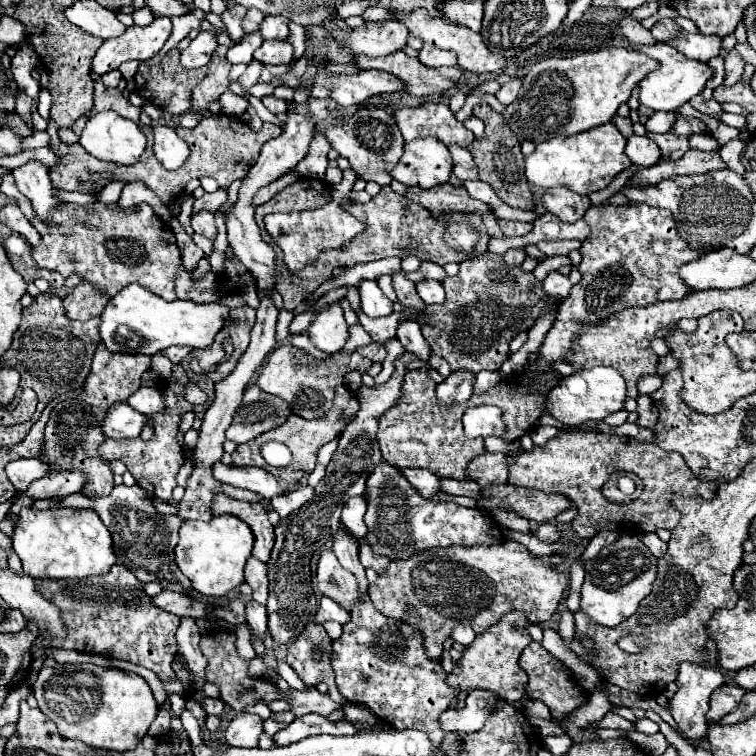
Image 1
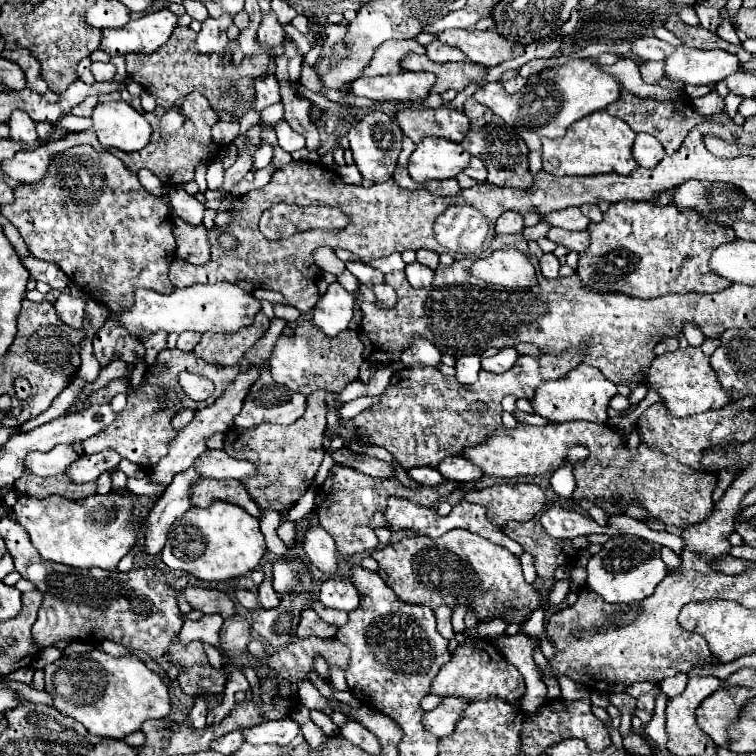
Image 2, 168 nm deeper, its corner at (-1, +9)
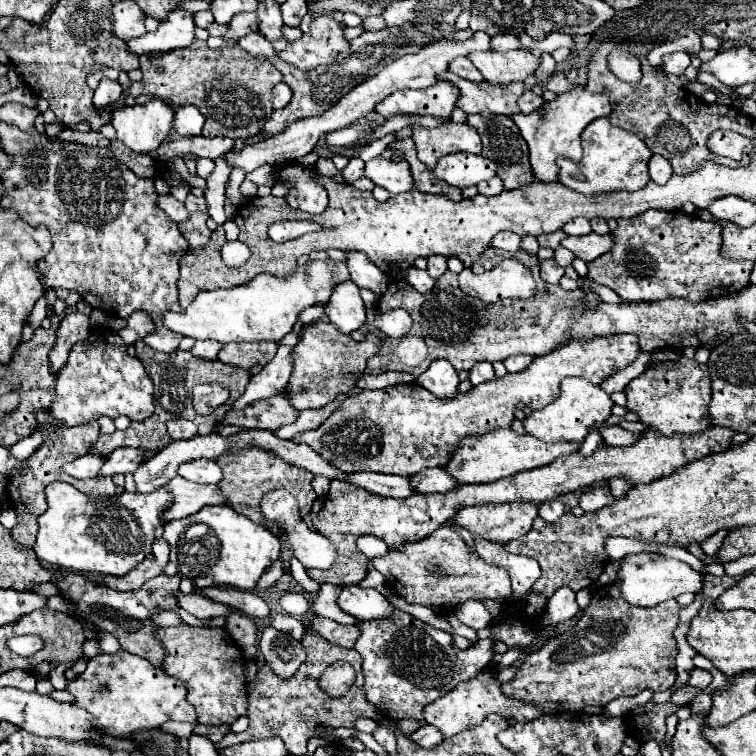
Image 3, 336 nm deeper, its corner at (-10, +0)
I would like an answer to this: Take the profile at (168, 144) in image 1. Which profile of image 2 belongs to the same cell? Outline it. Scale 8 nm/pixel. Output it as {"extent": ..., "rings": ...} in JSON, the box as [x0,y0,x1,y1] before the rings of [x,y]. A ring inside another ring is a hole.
{"extent":[160,106,184,134],"rings":[[[172,106],[164,112],[164,116],[160,118],[160,126],[162,126],[162,132],[164,134],[170,134],[170,132],[176,132],[182,124],[184,124],[184,114],[180,110],[180,106]]]}

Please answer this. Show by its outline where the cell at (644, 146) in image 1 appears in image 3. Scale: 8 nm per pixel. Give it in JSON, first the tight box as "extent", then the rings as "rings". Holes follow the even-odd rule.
{"extent":[649,155,673,185],"rings":[[[653,155],[649,159],[649,173],[651,173],[651,179],[659,185],[665,185],[669,181],[669,177],[673,175],[673,169],[669,165],[667,159],[663,159],[661,155]]]}

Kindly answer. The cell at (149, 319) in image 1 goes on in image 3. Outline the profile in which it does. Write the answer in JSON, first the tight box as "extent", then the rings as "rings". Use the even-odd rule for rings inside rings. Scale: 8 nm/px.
{"extent":[161,261,349,343],"rings":[[[309,261],[307,271],[297,269],[289,279],[279,279],[261,273],[247,285],[203,291],[185,309],[185,313],[163,313],[161,323],[163,327],[191,339],[215,339],[219,343],[281,341],[293,329],[301,309],[311,307],[315,303],[327,303],[331,297],[331,283],[343,281],[349,281],[349,271],[345,263]]]}

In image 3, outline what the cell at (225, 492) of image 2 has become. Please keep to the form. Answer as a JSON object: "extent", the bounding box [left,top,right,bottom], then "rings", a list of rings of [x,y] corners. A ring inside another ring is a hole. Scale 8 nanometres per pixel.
{"extent":[163,475,227,521],"rings":[[[179,475],[167,483],[169,493],[173,495],[173,505],[165,511],[163,519],[173,521],[181,517],[189,517],[201,511],[205,505],[225,505],[227,499],[217,485],[201,485],[183,481]]]}

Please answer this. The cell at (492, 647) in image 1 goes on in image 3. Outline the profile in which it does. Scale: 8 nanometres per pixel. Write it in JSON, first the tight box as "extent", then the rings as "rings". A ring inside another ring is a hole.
{"extent":[425,667,543,737],"rings":[[[485,667],[483,671],[479,671],[479,675],[459,683],[453,691],[449,691],[447,695],[443,695],[441,699],[437,699],[435,703],[429,703],[425,707],[425,721],[429,725],[435,725],[443,731],[445,737],[451,737],[451,735],[457,735],[473,725],[479,725],[489,713],[499,713],[507,719],[515,719],[515,721],[533,721],[533,719],[539,719],[543,715],[543,709],[535,703],[523,703],[523,701],[517,701],[517,699],[511,699],[507,697],[503,691],[501,691],[501,681],[497,677],[493,677],[497,673],[495,667]]]}

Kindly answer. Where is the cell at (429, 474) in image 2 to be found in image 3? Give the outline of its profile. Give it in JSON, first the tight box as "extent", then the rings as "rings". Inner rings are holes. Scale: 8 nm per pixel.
{"extent":[349,473,415,497],"rings":[[[355,473],[349,477],[349,483],[365,487],[371,493],[377,495],[391,495],[391,497],[409,497],[415,491],[411,491],[409,477],[399,475],[383,475],[383,473]]]}

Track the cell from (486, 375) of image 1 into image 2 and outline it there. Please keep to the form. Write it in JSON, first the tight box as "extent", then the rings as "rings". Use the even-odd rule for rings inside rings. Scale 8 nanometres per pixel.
{"extent":[482,348,518,372],"rings":[[[502,348],[496,356],[484,358],[482,368],[488,370],[488,372],[506,372],[506,370],[510,370],[514,366],[516,358],[518,358],[516,348]]]}

